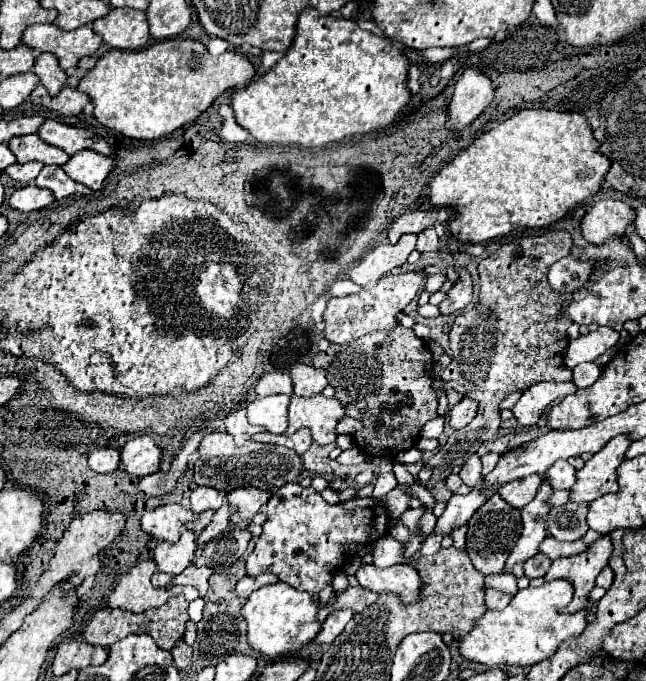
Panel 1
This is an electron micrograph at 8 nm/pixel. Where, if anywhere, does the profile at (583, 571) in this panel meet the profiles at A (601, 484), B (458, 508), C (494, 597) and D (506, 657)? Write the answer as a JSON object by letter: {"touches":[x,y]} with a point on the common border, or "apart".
{"A":"apart","B":"apart","C":"apart","D":{"touches":[572,596]}}

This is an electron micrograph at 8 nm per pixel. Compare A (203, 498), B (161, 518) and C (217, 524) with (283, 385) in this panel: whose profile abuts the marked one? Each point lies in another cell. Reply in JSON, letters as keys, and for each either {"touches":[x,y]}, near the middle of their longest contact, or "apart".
{"A":"apart","B":"apart","C":"apart"}

